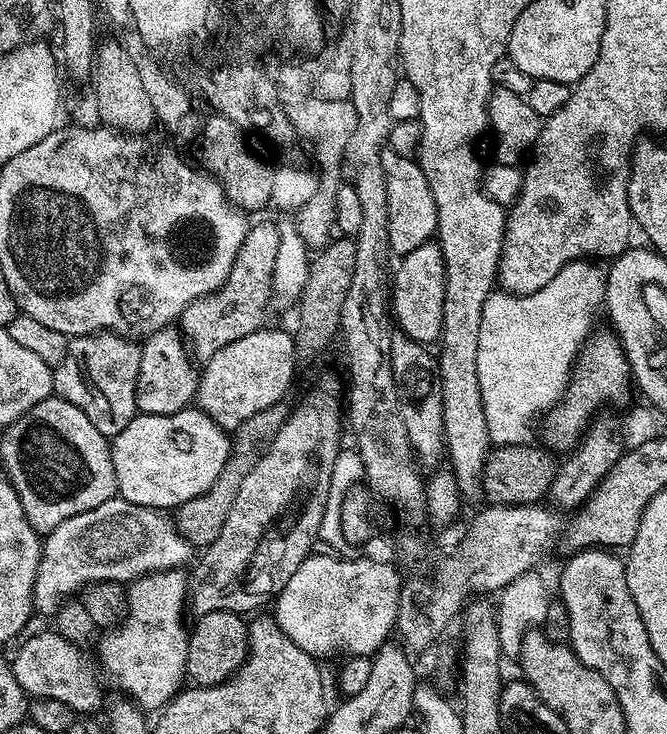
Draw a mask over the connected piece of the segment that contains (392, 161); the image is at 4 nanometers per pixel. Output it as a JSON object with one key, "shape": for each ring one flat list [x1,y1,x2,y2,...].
{"shape":[[390,150,380,153,380,161,386,170,386,206,388,207,388,246,397,257,418,250,437,235,438,210,434,194,430,194,430,182,422,174,419,163,413,157,399,156]]}

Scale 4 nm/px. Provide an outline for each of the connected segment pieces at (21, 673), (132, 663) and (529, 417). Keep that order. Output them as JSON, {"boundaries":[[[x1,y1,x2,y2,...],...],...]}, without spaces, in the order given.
{"boundaries":[[[46,630,37,636,29,636,23,642,25,644,17,650,16,657,14,655,11,657,10,663,14,678,18,686,22,686,25,694,42,700,54,698,54,702,66,702,66,706,70,706,77,714,95,713,92,711,100,704,100,684,96,681,96,672,92,669,91,662,80,653,83,651,77,645,69,642,55,630]],[[171,568,139,576,127,585,124,619,99,637,100,664,105,674,140,708,163,709,176,699,185,683,190,628,187,623,184,625,184,608,186,612,189,600,187,571]],[[573,262,562,266,542,290,534,290,534,294,516,296,512,292,503,290,493,290,486,298,486,306,482,306,482,326,478,330,478,390,482,392,482,410,486,412,486,430,488,431,489,441,493,445,515,444,528,446,533,443,532,427,537,427,538,421,543,417,557,402,564,397,564,391,568,389,568,381,572,378,572,369,576,367,576,357,579,356,584,341,588,339,592,328,592,315,604,303,604,291,608,285,605,269,599,268,596,262]]]}

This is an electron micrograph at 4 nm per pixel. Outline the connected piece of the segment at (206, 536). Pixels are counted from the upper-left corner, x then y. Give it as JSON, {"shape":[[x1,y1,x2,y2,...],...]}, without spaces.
{"shape":[[281,402,270,406,254,414,254,418,246,418,242,426,234,429,234,435,231,437,232,453,228,456,228,461,218,482,214,482,214,486,210,486,206,494,198,498,190,498,190,502,181,504,179,508,175,509,176,528,188,539,193,549,203,550,214,542,214,538,218,538,222,525,226,523,226,517,230,515,230,506,234,506,234,498,238,498,238,490,242,490,242,482,246,474,250,474,250,470,258,466,262,454,266,454,270,442,274,442,278,430,287,420,290,408,289,405,286,405,287,403]]}

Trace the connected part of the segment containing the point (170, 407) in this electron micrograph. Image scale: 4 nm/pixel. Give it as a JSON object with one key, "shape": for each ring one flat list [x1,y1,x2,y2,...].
{"shape":[[169,326,164,328,160,332,155,332,153,336,147,337,143,341,140,350,140,369,138,370,138,382,136,383,136,411,140,414,174,414,175,412,181,412,183,408,189,407,196,399,196,382,198,379,197,369,192,369,194,365,193,357,190,355,190,349,186,343,185,337,182,335,181,329,176,326]]}

